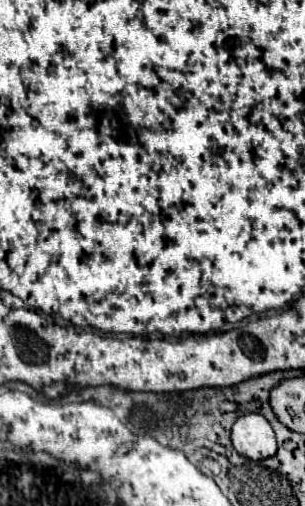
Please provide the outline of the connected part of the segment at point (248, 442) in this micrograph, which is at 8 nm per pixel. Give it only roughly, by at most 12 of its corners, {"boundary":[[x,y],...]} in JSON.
{"boundary":[[261,414],[237,418],[235,450],[251,460],[277,452],[275,432]]}

